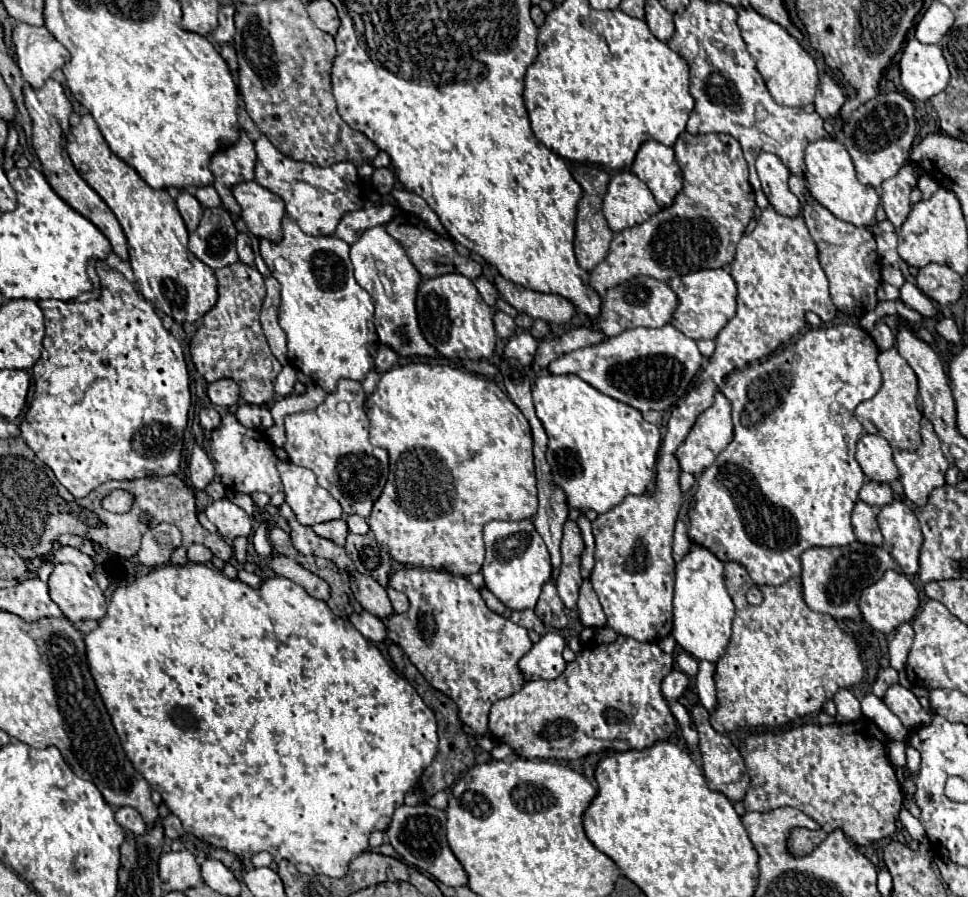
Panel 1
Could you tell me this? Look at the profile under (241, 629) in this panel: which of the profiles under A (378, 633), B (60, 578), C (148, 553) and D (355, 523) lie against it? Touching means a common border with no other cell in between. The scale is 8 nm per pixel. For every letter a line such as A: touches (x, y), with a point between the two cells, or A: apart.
A: touches (360, 632)
B: touches (106, 608)
C: touches (158, 566)
D: apart

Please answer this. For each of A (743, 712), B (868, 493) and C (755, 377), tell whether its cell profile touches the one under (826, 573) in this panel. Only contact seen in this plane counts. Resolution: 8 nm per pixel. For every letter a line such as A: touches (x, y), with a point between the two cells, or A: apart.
A: touches (810, 608)
B: apart
C: touches (819, 546)

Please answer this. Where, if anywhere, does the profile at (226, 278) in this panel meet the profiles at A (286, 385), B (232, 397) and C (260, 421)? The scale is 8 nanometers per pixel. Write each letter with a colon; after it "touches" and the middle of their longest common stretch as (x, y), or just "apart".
A: touches (275, 380)
B: touches (232, 380)
C: touches (256, 404)

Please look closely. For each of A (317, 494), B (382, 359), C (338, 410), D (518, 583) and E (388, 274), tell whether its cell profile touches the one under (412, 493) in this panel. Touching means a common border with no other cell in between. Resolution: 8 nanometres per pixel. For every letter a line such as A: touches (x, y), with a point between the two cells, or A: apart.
A: apart
B: touches (390, 369)
C: touches (378, 446)
D: touches (483, 534)
E: touches (423, 359)

